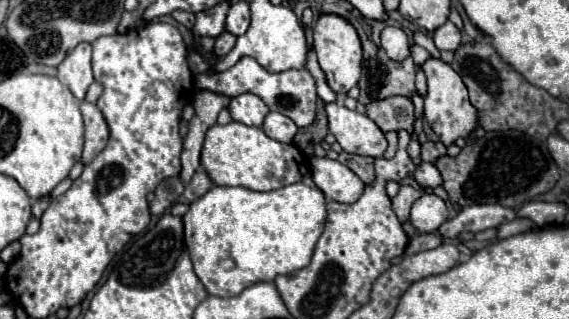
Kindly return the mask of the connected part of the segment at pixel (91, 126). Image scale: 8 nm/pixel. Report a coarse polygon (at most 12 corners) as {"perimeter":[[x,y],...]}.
{"perimeter":[[81,101],[85,121],[83,163],[109,139],[109,127],[95,103]]}

